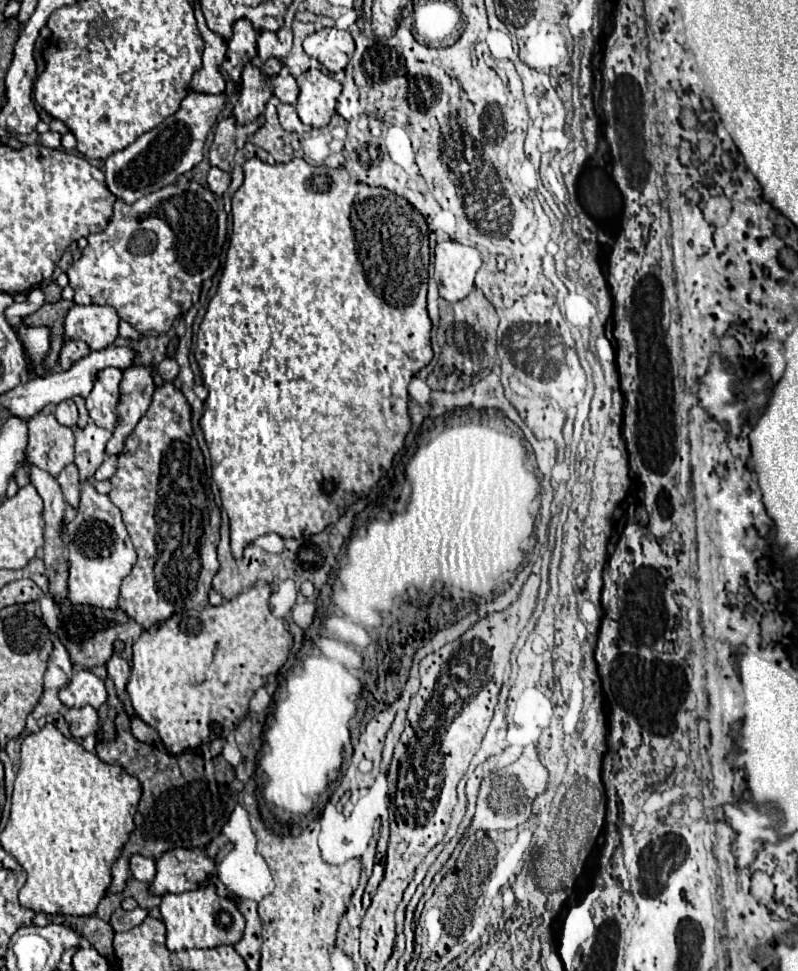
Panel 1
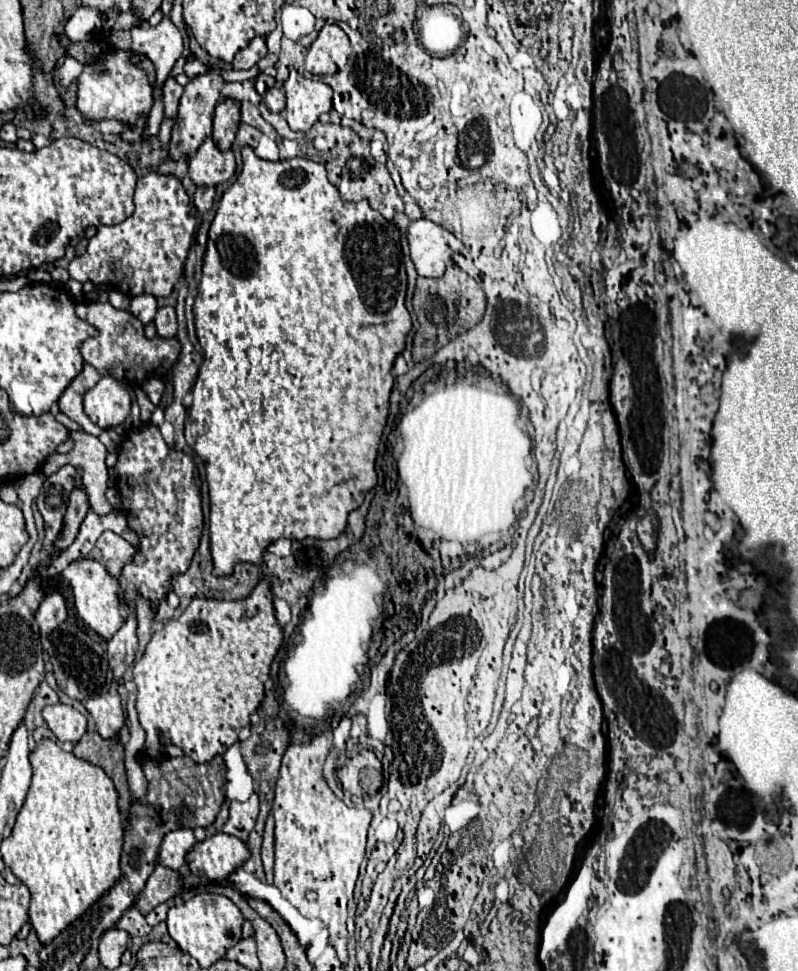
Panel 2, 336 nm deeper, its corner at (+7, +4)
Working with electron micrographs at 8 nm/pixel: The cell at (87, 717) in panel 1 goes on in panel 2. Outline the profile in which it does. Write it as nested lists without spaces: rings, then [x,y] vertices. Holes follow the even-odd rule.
[[[54,704],[46,706],[42,710],[42,716],[48,724],[48,728],[54,732],[54,736],[60,742],[78,742],[86,734],[86,716],[80,714],[76,708],[66,704]]]

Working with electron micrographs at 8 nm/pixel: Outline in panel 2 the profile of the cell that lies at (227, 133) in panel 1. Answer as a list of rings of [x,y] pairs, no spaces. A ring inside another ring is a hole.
[[[206,138],[196,154],[188,158],[188,174],[196,186],[218,186],[236,172],[232,150],[222,152],[212,138]]]

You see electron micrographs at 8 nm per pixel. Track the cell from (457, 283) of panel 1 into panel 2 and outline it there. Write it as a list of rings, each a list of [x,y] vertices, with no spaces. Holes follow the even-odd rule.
[[[426,218],[408,226],[408,244],[416,272],[426,278],[440,278],[452,264],[452,254],[462,248],[452,232]]]

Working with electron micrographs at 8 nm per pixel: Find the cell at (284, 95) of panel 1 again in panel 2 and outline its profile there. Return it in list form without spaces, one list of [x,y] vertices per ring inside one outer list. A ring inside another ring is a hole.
[[[272,86],[264,94],[264,102],[266,102],[266,106],[268,106],[270,112],[282,112],[282,108],[286,106],[286,96],[284,96],[284,92],[280,88]]]

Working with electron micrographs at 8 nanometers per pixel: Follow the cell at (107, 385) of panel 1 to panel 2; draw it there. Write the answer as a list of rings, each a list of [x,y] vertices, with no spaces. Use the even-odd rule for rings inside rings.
[[[112,376],[100,378],[100,382],[86,392],[84,412],[100,428],[114,428],[122,424],[130,414],[130,392]]]

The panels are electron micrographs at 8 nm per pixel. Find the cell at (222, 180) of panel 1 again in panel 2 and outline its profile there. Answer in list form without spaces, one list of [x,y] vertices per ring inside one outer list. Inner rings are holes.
[[[200,186],[196,188],[196,194],[194,194],[194,206],[198,212],[206,212],[210,210],[214,204],[214,188],[208,188],[208,186]]]

